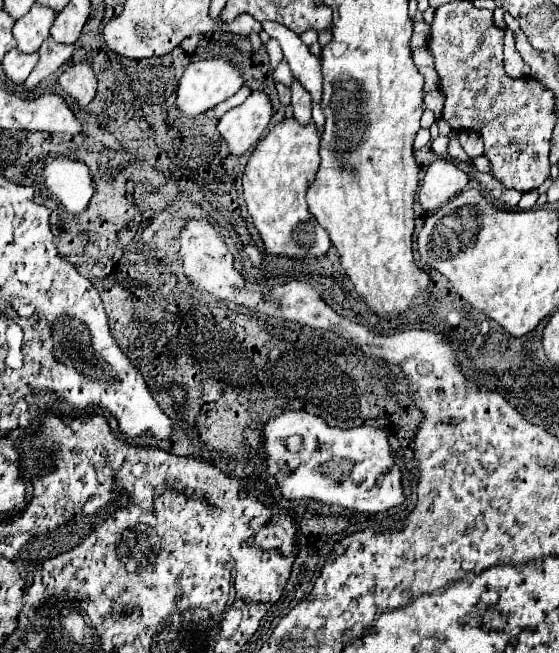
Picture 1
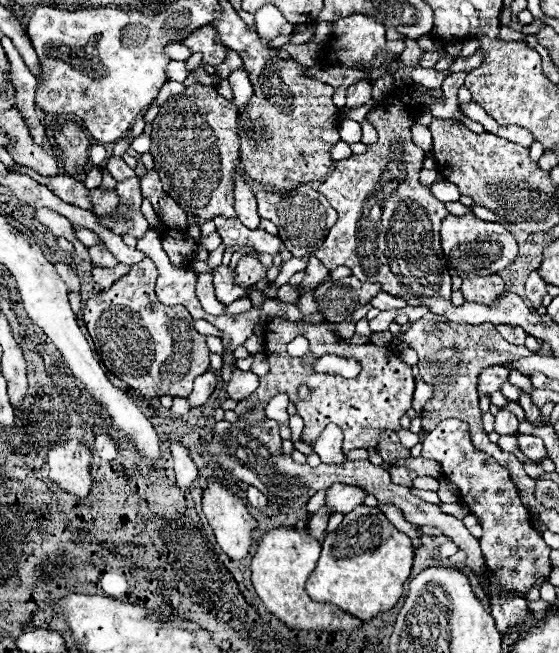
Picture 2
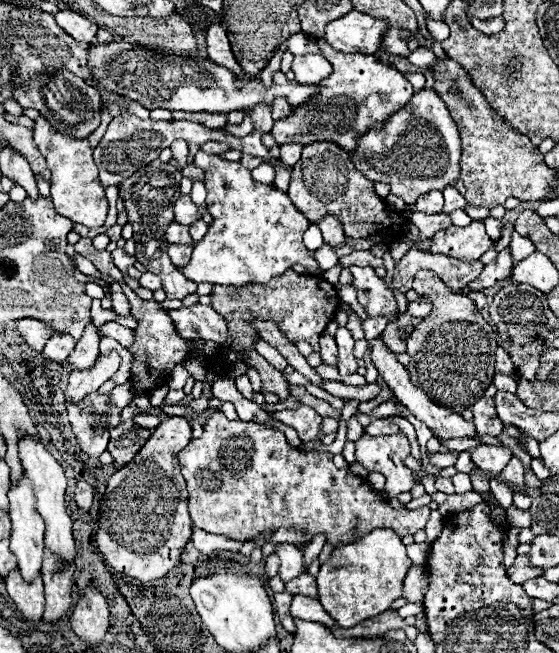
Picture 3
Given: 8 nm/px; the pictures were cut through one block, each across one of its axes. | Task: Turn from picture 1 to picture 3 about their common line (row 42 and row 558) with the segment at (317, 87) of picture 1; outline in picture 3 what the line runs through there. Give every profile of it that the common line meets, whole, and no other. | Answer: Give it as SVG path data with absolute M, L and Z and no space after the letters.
M278 544L276 554L280 556L280 576L284 582L300 576L304 572L304 554L294 544Z

